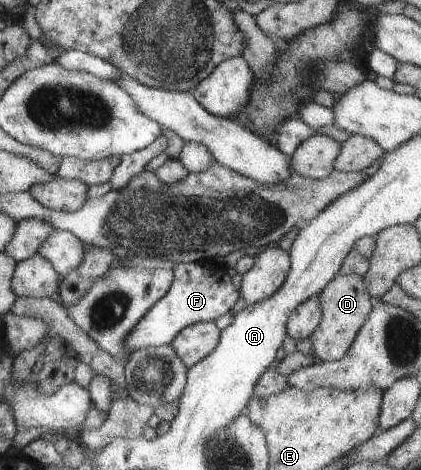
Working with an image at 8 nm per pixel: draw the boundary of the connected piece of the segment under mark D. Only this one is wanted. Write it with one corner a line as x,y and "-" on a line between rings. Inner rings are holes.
335,275
319,294
322,319
310,336
313,355
317,360
336,361
345,356
347,349
355,340
359,329
375,305
374,298
367,290
361,275

